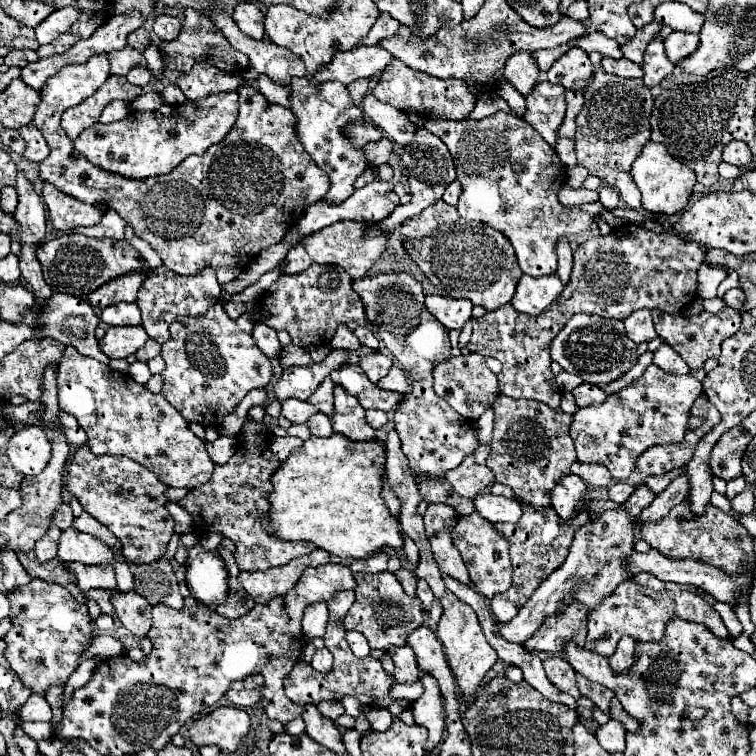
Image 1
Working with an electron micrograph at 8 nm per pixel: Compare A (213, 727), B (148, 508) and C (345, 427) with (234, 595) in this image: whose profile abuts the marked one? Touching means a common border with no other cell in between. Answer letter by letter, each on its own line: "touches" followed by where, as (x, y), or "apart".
A: apart
B: apart
C: apart

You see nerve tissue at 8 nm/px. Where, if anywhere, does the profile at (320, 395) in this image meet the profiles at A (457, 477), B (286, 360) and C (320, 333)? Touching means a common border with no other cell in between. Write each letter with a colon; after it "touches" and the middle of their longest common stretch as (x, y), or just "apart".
A: apart
B: apart
C: apart

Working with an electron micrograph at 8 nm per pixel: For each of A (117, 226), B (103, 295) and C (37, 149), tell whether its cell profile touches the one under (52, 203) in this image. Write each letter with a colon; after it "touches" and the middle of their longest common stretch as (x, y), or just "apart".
A: touches (89, 225)
B: apart
C: apart

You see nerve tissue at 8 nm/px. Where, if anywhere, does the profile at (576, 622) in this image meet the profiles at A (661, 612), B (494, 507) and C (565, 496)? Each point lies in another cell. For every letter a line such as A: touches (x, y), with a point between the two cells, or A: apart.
A: touches (586, 628)
B: apart
C: apart

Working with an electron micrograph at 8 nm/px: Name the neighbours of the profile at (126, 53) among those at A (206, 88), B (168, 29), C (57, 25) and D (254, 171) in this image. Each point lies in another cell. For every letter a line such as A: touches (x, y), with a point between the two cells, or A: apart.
A: apart
B: apart
C: apart
D: touches (109, 64)

